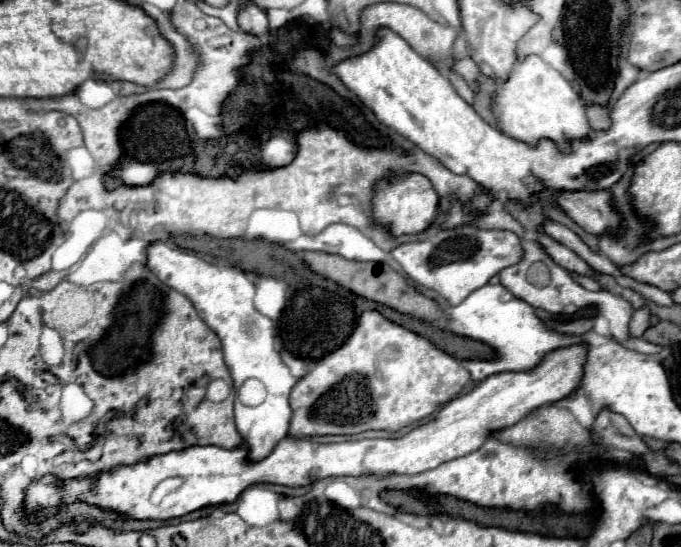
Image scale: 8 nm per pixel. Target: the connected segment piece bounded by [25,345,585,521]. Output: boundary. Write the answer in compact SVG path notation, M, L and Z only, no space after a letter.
M585 345L577 347L563 347L561 351L553 351L537 371L525 371L525 373L501 373L491 375L483 383L479 383L473 391L469 391L463 397L453 399L447 403L439 413L435 413L427 423L415 427L403 437L389 437L389 439L361 439L361 441L343 441L343 443L319 443L313 447L309 439L297 439L297 437L283 437L275 449L261 461L251 461L247 447L235 447L235 449L223 449L223 447L187 447L181 451L171 451L169 455L157 455L157 459L149 459L149 463L137 463L137 467L117 467L111 473L97 475L95 481L91 479L71 479L57 483L53 475L47 475L45 479L39 479L37 483L31 483L27 487L27 499L25 507L33 511L39 517L49 517L57 513L59 503L73 503L77 499L85 499L87 503L97 503L103 509L113 509L117 513L127 513L133 519L173 519L187 515L191 511L197 511L207 505L221 505L221 503L233 503L249 485L257 483L279 483L289 487L305 487L309 481L319 481L327 477L341 477L341 475L377 475L385 477L391 473L397 475L417 475L429 469L435 469L437 465L463 457L477 447L485 443L489 435L493 435L499 429L511 427L519 423L523 417L527 417L531 411L551 405L559 399L565 399L573 387L577 387L577 379L581 379L581 367L585 363Z

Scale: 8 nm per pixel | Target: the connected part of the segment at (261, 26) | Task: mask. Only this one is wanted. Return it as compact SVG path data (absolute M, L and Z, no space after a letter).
M247 3L245 7L241 7L241 11L239 11L239 27L241 27L241 31L257 35L257 37L269 35L267 15L259 7L255 7L253 3Z

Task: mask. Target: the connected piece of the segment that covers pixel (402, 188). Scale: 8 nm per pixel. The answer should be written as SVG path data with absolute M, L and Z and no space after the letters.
M407 175L401 177L397 183L391 183L389 179L377 183L375 197L373 197L373 213L375 213L375 221L389 225L395 235L421 233L425 227L429 227L429 223L433 223L437 203L439 203L437 193L433 191L427 177Z

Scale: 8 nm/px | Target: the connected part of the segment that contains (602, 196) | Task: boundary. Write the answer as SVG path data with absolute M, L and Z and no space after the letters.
M559 191L555 203L587 233L617 233L621 217L609 205L609 191Z

